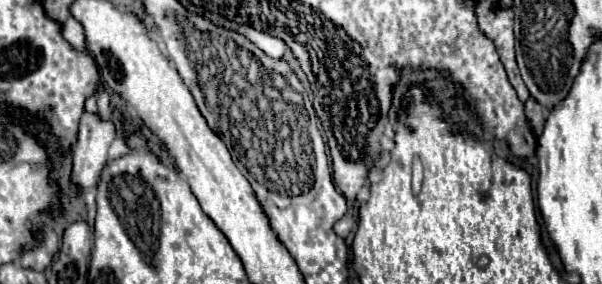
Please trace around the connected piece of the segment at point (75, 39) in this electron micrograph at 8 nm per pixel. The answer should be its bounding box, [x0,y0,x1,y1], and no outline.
[62,17,86,51]

